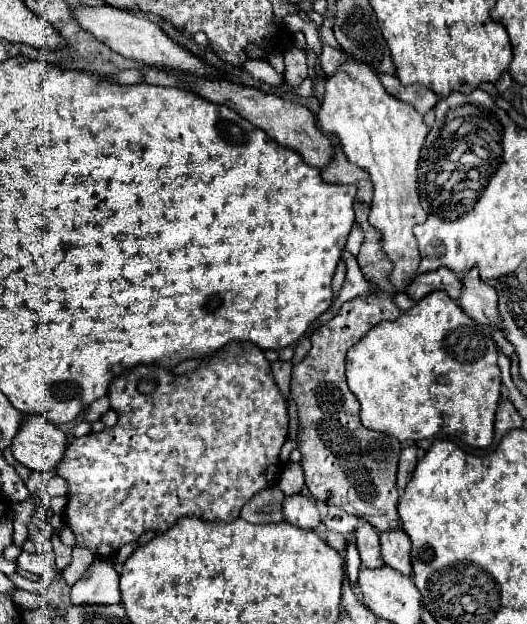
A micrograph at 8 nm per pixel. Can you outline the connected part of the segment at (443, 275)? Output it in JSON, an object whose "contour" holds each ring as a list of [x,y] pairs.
{"contour":[[[439,268],[433,272],[425,272],[421,276],[417,276],[409,286],[407,286],[407,296],[413,302],[419,302],[423,296],[435,292],[435,290],[443,290],[447,292],[451,298],[459,298],[461,294],[461,282],[455,276],[455,272],[451,272],[449,268]]]}

